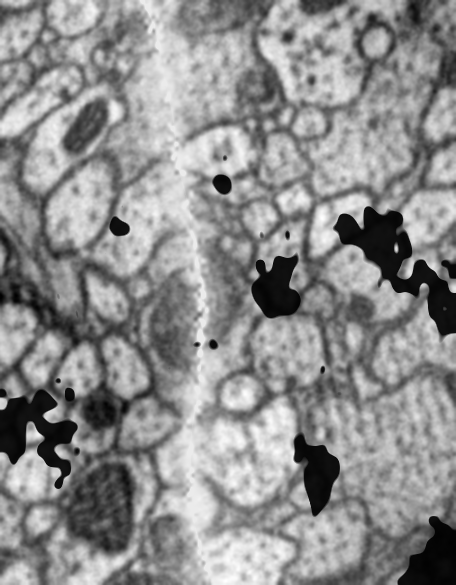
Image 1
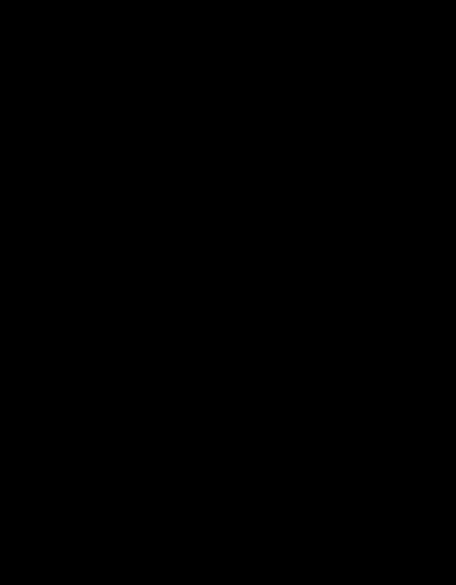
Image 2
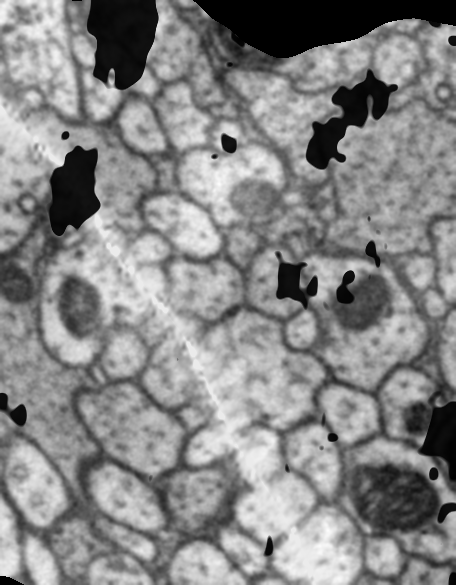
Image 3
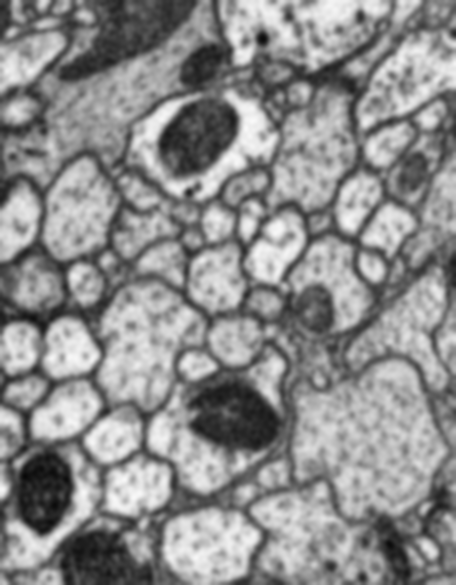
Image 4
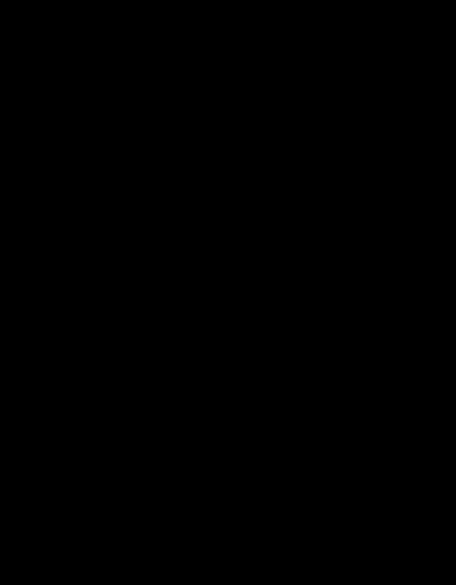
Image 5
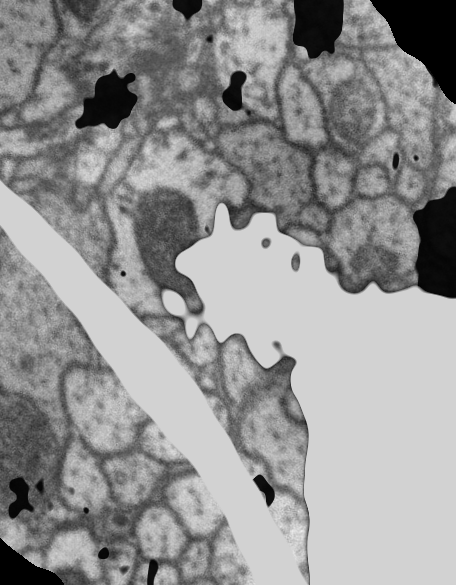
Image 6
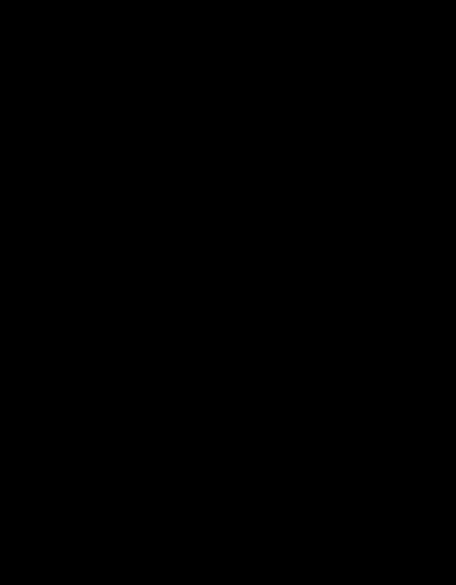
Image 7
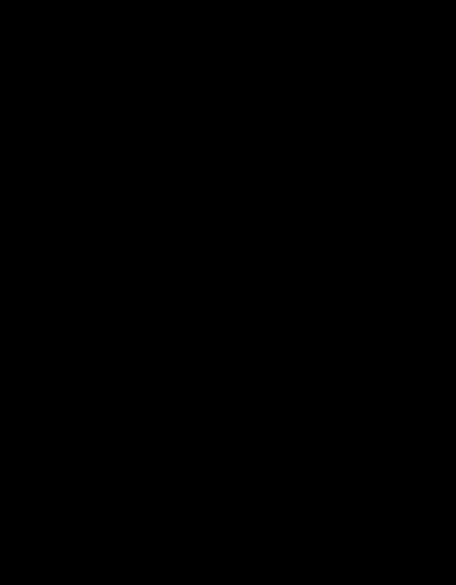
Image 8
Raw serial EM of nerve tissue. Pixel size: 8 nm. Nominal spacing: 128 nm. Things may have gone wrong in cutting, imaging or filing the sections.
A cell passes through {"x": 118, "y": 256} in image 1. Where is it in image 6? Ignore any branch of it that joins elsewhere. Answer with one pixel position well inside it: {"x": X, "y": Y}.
{"x": 108, "y": 409}

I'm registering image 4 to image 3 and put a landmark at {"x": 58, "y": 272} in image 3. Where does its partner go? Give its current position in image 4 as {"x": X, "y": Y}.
{"x": 235, "y": 99}

